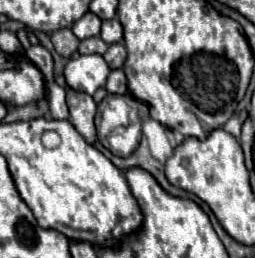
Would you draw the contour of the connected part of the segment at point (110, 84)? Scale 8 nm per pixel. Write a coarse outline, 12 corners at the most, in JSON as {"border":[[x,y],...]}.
{"border":[[112,70],[106,80],[110,94],[128,94],[122,70]]}

